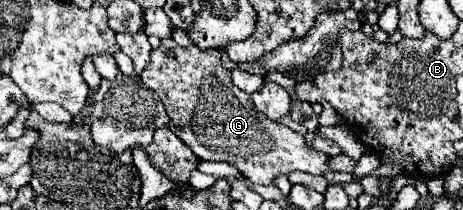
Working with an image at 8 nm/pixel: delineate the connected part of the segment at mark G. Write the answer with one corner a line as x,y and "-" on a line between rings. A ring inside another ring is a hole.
163,39
161,45
153,49
151,61
139,77
143,85
153,89
165,105
165,111
171,117
167,127
203,161
225,161
235,165
251,183
257,185
271,185
279,175
287,175
291,171
305,171
311,175
327,175
333,171
329,167
329,153
313,149
313,145
305,143
303,135
291,131
279,121
273,123
273,119
265,119
265,115
253,107
251,95
235,87
231,71
221,65
221,51
217,47
201,51
195,45
179,47
173,39

